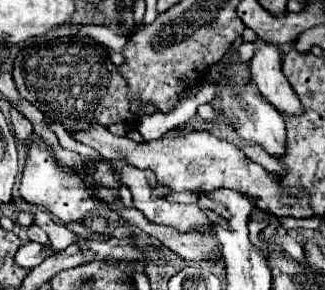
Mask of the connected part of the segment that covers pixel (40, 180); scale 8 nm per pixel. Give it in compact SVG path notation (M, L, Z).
M30 145L26 167L24 167L22 181L20 181L20 195L22 195L22 199L42 205L46 211L52 211L52 215L56 215L64 223L82 221L88 215L98 211L96 197L86 189L88 185L90 183L86 183L86 179L80 179L74 171L68 171L68 169L60 167L56 163L56 159L52 157L48 147Z

